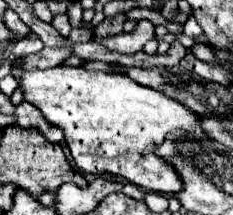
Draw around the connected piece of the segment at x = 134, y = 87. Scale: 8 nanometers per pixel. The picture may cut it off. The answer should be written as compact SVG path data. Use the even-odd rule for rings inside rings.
M65 65L45 71L25 71L19 77L19 87L23 89L23 99L27 103L35 105L51 125L63 129L65 143L79 171L89 175L103 175L103 173L119 175L155 193L175 193L183 187L179 183L179 175L175 177L175 169L171 169L165 161L153 155L153 149L163 143L165 133L169 129L193 131L199 127L199 119L175 99L169 99L167 95L155 89L143 87L119 73L89 71L83 67L65 67Z

